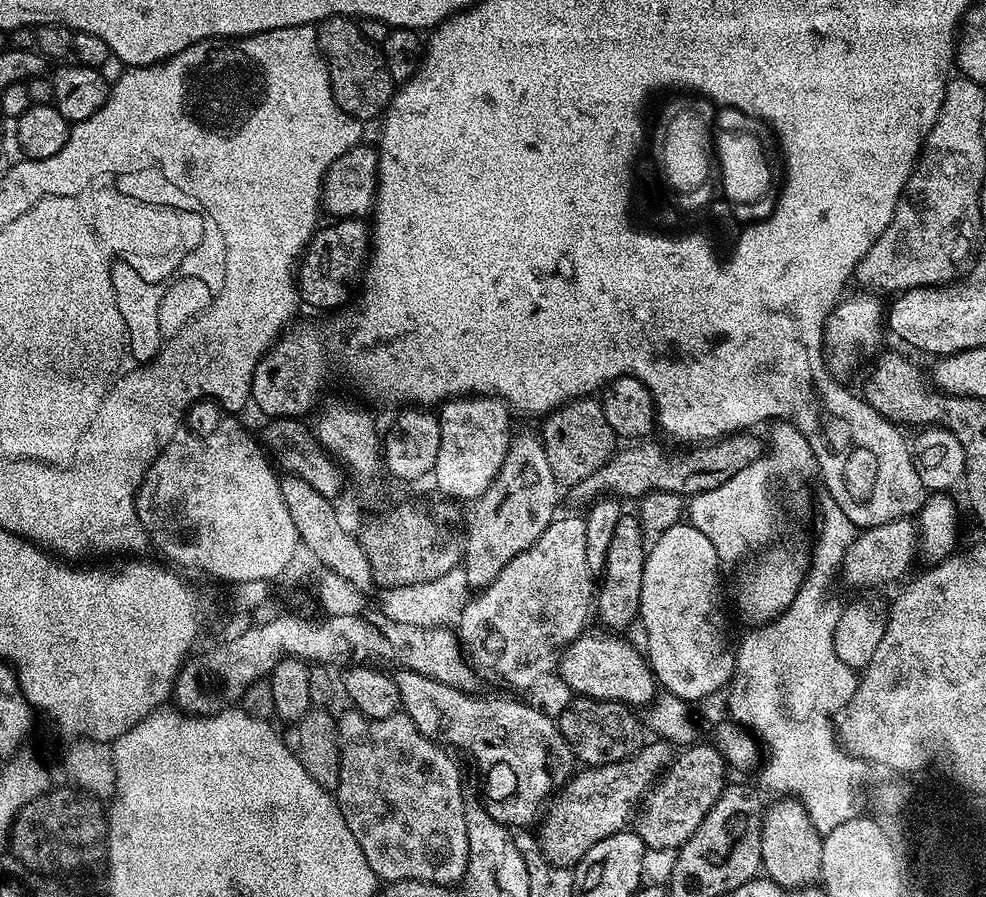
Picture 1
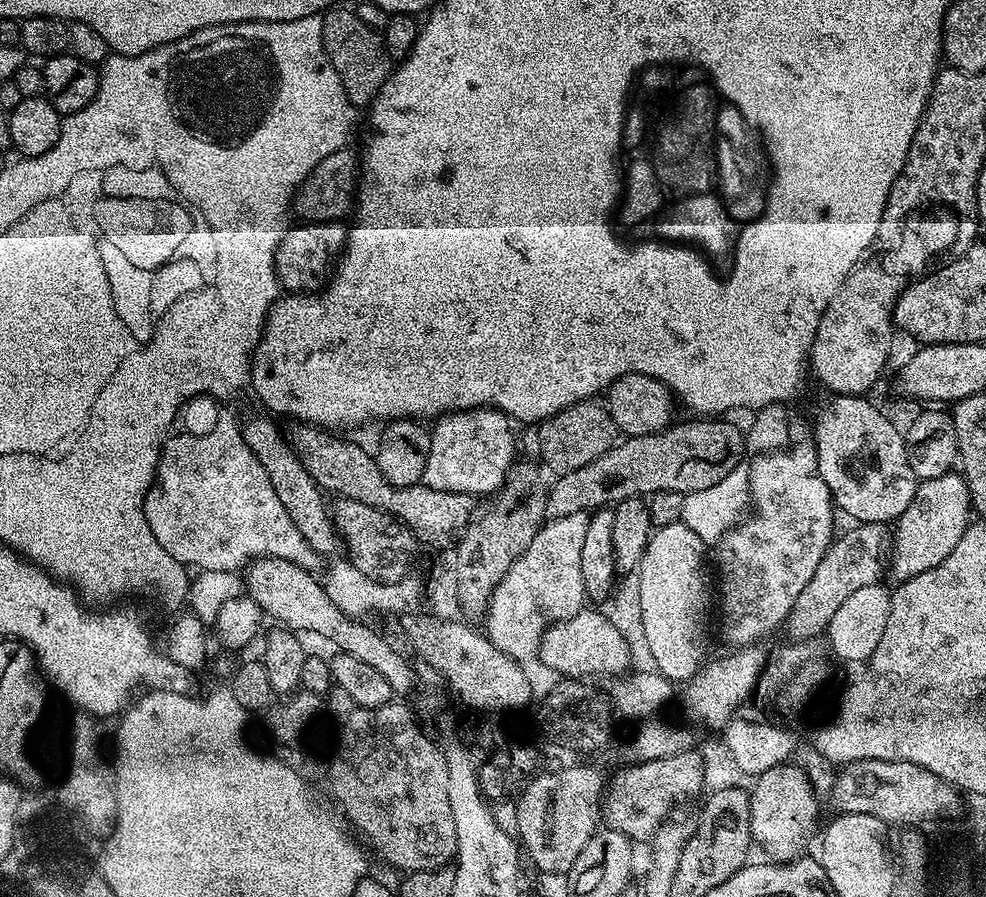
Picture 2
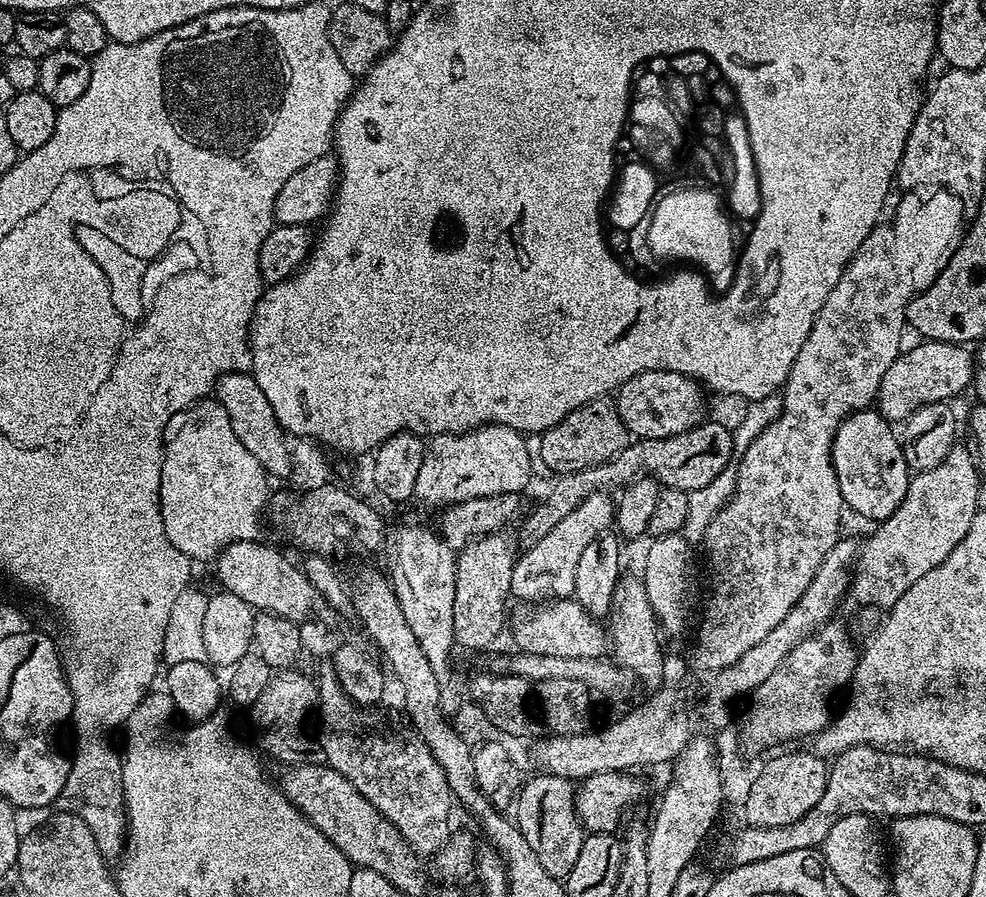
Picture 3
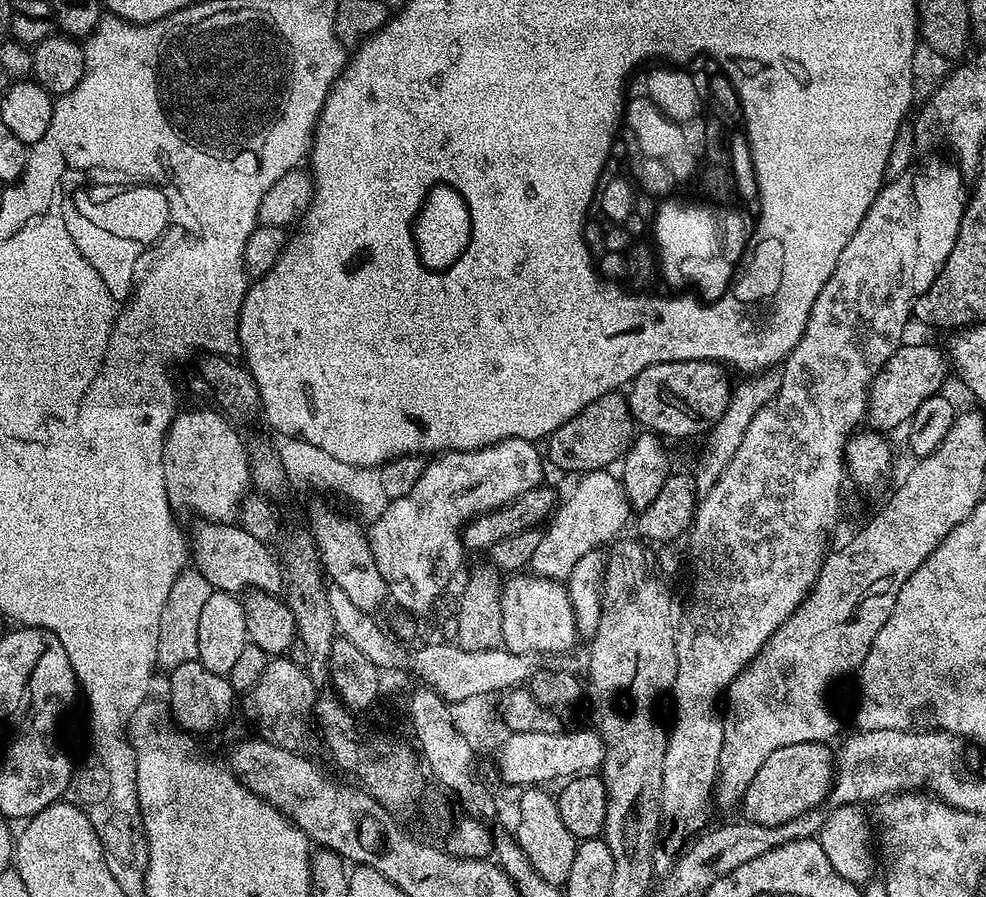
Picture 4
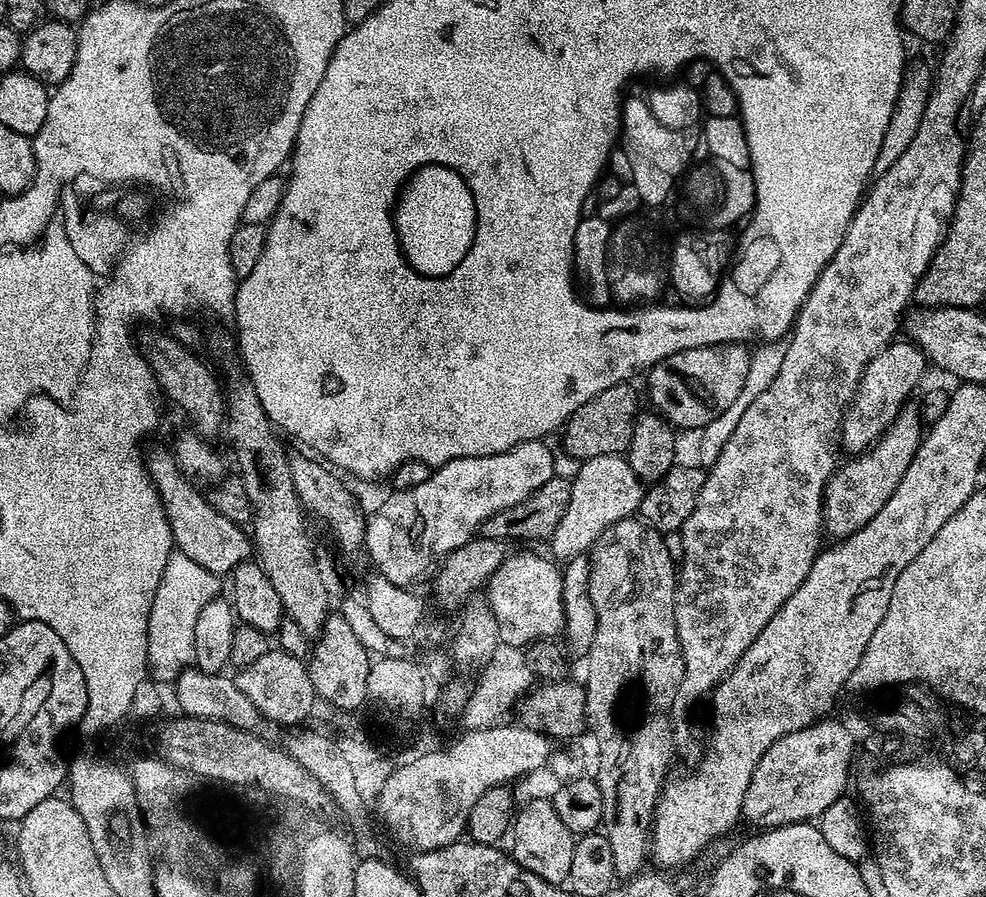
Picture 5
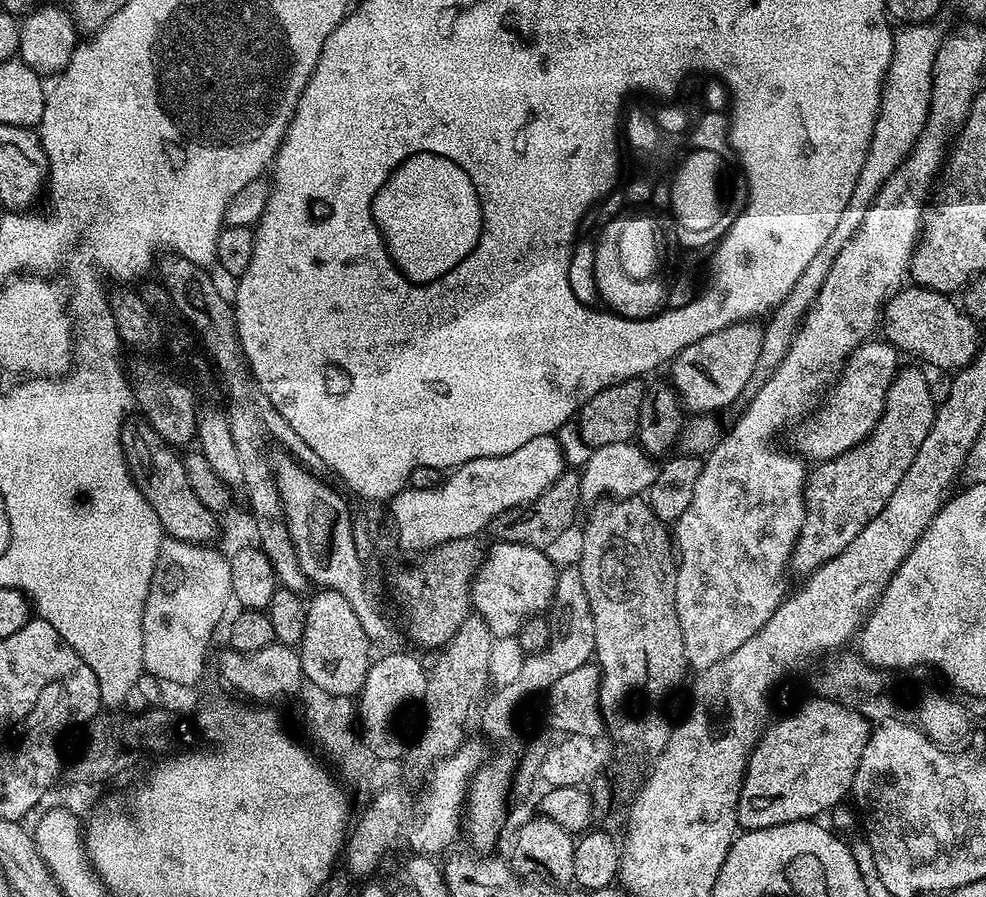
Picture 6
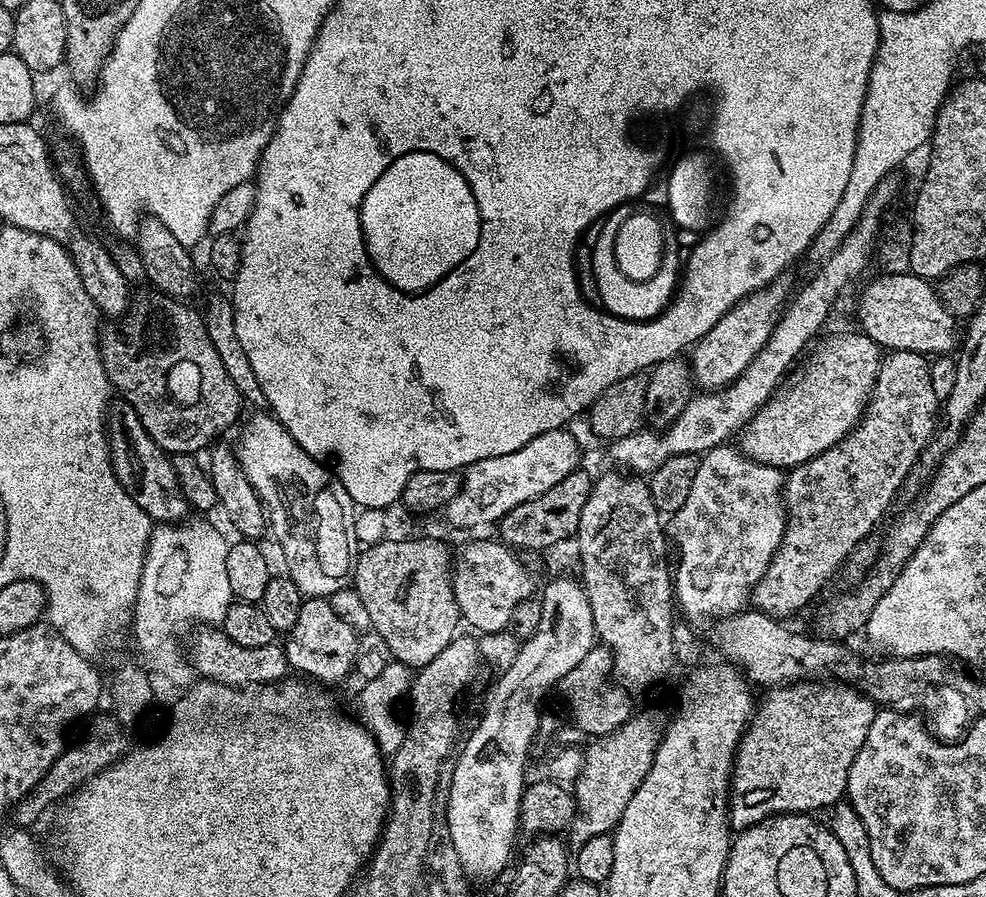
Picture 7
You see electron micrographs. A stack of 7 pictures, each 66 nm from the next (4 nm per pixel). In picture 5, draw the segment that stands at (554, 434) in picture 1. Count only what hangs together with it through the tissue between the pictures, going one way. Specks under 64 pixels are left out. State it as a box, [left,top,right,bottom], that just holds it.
[562,382,638,462]

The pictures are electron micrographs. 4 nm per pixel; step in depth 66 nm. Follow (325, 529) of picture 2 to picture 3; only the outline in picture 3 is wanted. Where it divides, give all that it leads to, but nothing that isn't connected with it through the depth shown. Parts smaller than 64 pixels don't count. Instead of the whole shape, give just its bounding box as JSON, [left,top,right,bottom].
[214,372,291,479]

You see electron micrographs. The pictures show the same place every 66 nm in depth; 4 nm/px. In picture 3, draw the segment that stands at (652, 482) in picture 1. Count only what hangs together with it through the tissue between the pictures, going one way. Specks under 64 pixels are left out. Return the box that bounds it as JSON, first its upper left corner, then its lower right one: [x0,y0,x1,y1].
[519,422,734,549]

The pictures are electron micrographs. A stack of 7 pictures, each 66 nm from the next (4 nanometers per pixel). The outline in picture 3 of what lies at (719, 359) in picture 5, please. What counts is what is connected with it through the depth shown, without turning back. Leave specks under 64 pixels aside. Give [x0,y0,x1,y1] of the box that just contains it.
[614,370,705,440]

